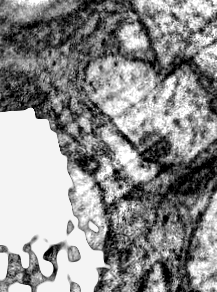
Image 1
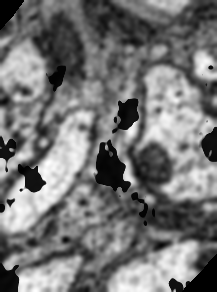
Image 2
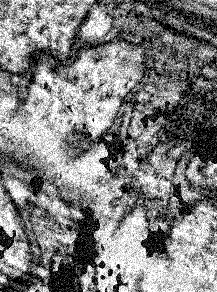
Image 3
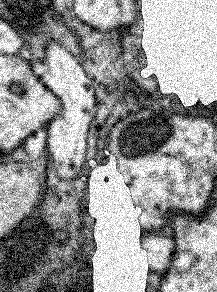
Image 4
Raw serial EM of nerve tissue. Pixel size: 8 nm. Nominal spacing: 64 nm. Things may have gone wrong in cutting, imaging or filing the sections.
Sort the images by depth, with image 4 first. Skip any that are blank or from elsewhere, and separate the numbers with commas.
4, 2, 1, 3

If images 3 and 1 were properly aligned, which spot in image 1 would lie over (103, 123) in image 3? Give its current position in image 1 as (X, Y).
(126, 132)

